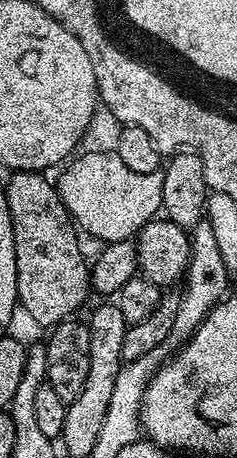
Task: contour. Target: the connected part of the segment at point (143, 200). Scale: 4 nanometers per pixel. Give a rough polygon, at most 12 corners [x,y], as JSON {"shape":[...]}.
{"shape":[[92,150],[63,167],[62,204],[97,243],[161,213],[163,173]]}

